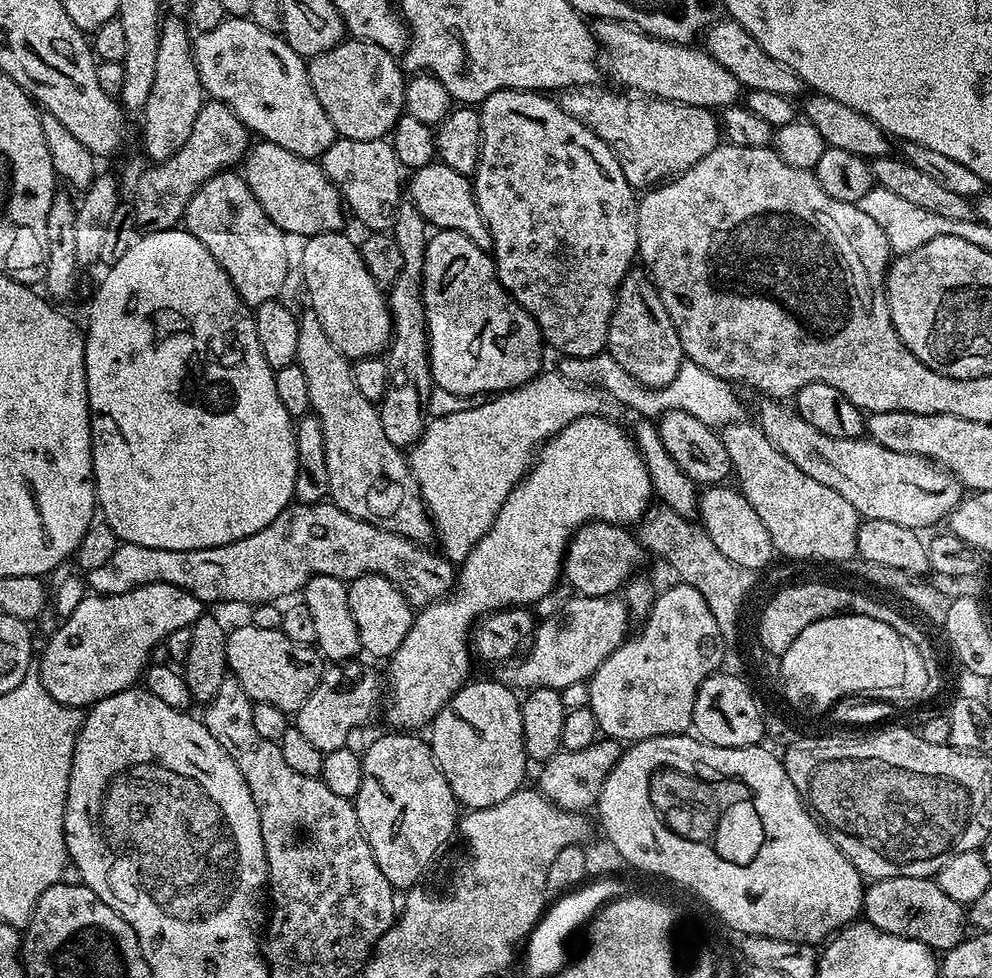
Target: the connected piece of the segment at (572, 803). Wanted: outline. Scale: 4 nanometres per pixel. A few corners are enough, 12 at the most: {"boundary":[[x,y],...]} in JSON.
{"boundary":[[621,741],[558,751],[539,765],[538,791],[567,812],[587,813]]}

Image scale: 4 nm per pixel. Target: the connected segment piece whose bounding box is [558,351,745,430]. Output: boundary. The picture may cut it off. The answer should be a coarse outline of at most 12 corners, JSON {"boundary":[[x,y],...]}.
{"boundary":[[607,351],[565,356],[571,384],[595,386],[640,418],[686,410],[717,430],[745,419],[733,385],[685,359],[661,388]]}

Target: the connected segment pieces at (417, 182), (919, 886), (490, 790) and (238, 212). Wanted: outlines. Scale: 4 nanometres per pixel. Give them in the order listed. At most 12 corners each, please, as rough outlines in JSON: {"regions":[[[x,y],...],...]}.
{"regions":[[[433,162],[406,196],[433,229],[491,249],[471,179]],[[935,879],[871,881],[862,916],[880,932],[950,949],[970,928]],[[465,683],[430,725],[468,810],[525,783],[521,697]],[[243,175],[190,198],[182,224],[245,304],[288,280],[289,241]]]}

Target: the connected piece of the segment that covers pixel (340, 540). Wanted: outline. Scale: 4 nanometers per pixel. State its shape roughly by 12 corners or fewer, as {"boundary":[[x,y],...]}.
{"boundary":[[334,503],[217,548],[121,543],[97,596],[173,584],[255,606],[311,576],[381,576],[419,610],[453,561]]}

